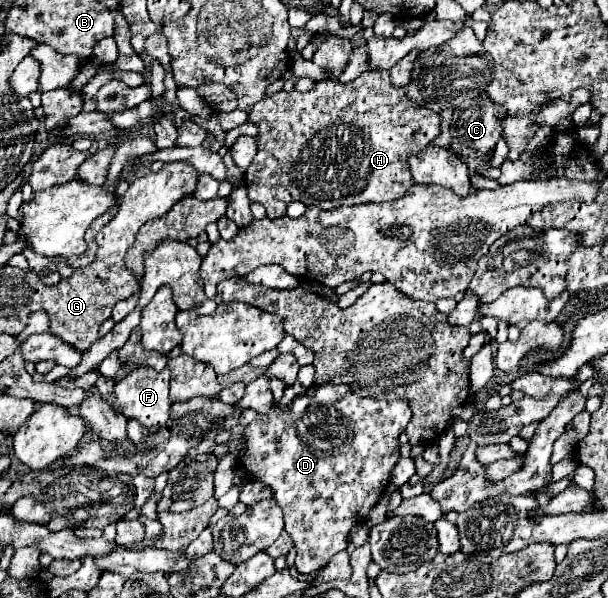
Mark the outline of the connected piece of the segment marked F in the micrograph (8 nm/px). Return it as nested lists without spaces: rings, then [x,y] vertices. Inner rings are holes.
[[[135,368],[133,372],[129,372],[123,380],[119,380],[113,388],[113,394],[117,398],[117,404],[121,408],[121,414],[127,420],[137,420],[141,426],[145,428],[159,428],[165,426],[165,422],[169,420],[169,370],[153,370],[153,368]]]

